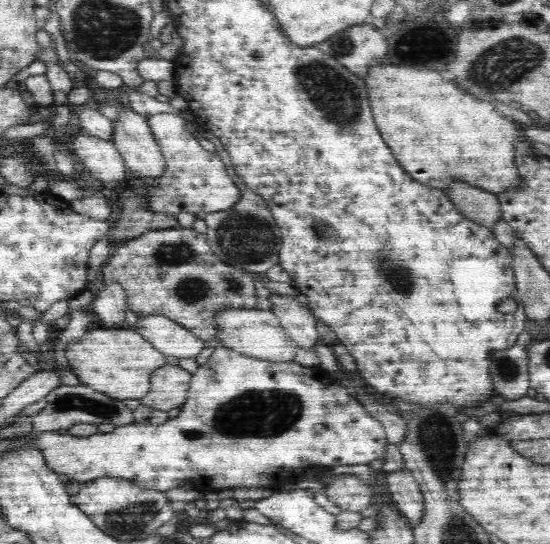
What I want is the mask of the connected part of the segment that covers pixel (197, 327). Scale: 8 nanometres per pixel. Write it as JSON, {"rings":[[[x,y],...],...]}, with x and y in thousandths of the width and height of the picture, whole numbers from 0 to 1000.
{"rings":[[[331,415],[271,423],[255,436],[213,447],[195,485],[185,494],[178,524],[215,520],[229,539],[233,568],[251,583],[293,579],[320,590],[347,607],[378,634],[389,632],[389,585],[402,568],[467,568],[471,542],[464,533],[464,515],[440,494],[431,494],[402,480],[384,460],[373,430]]]}

